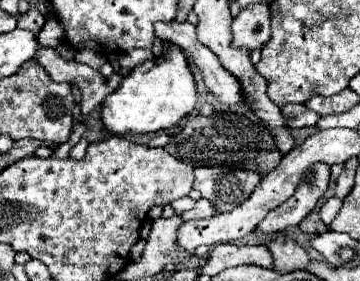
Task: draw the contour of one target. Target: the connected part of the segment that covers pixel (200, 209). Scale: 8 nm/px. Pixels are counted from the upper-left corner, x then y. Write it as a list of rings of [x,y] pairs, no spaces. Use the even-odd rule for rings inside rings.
[[[198,199],[196,207],[192,211],[188,211],[188,213],[184,213],[182,219],[210,219],[214,215],[218,215],[214,205],[208,199]]]

